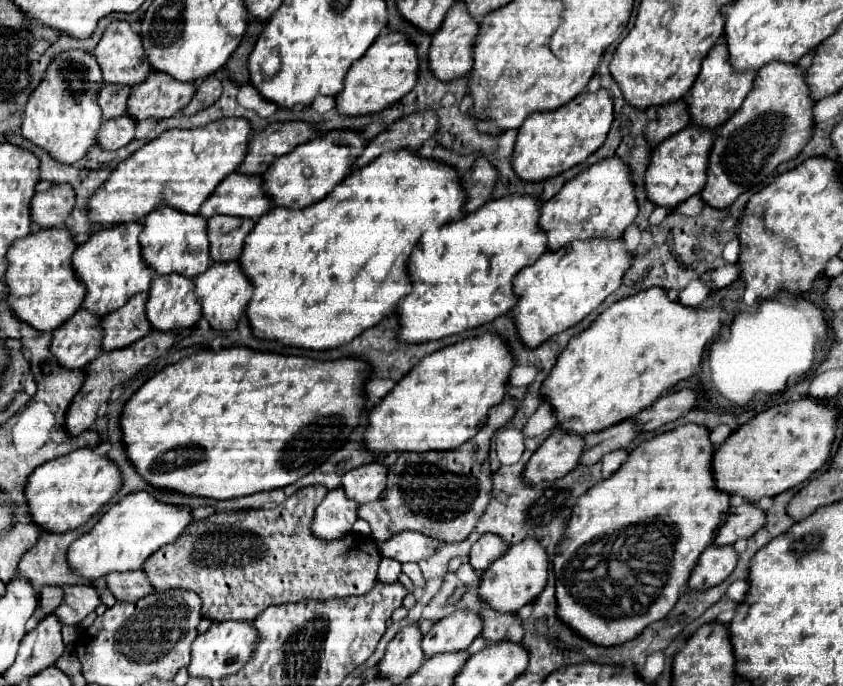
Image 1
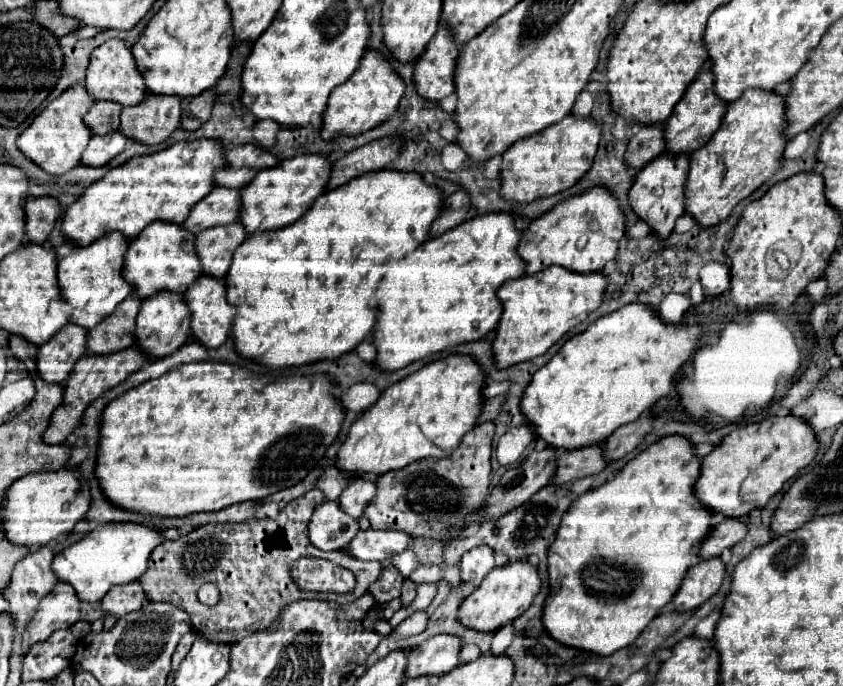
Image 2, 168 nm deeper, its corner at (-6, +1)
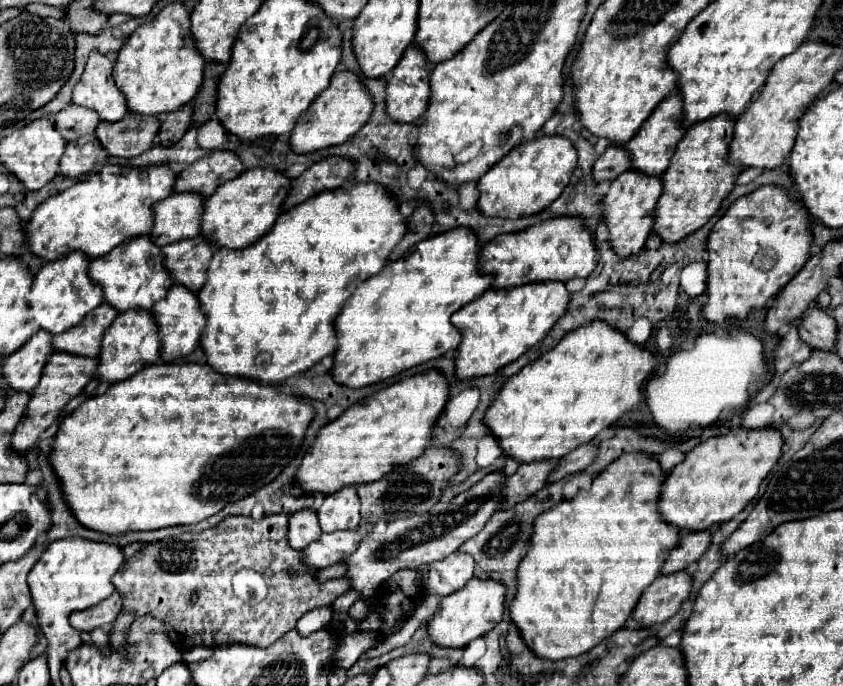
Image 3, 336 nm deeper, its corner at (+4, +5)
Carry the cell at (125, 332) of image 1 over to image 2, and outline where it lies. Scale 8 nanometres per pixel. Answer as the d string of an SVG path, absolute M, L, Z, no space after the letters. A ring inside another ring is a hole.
M134 293L126 297L120 307L88 333L88 353L106 355L128 349L136 343L136 317L142 299Z

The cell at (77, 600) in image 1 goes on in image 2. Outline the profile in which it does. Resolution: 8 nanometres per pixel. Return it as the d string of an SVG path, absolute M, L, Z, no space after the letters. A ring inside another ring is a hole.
M56 583L52 593L40 603L32 623L28 623L26 633L30 645L44 641L56 629L68 629L80 619L80 597L68 583Z

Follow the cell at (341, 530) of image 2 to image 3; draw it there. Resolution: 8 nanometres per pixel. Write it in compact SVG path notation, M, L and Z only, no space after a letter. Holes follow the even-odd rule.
M302 509L288 519L288 545L292 549L302 549L310 539L318 539L322 535L318 527L318 517L310 509Z

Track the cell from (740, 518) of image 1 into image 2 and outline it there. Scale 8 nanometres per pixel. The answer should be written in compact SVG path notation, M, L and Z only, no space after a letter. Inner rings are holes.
M726 517L722 523L718 523L708 539L702 543L700 555L702 559L710 559L710 557L718 557L724 549L734 547L738 541L742 541L748 535L748 523L742 519L732 519Z

